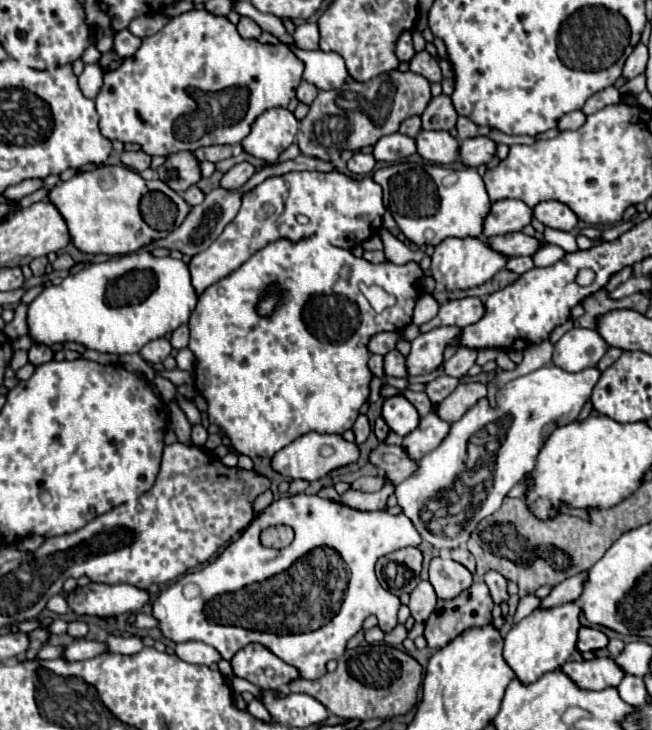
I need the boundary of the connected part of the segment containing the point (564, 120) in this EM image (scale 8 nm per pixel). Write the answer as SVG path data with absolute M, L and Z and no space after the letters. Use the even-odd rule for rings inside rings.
M575 111L575 113L569 113L567 117L561 117L559 121L559 129L565 131L565 129L579 129L581 125L585 125L587 121L587 115L583 111Z

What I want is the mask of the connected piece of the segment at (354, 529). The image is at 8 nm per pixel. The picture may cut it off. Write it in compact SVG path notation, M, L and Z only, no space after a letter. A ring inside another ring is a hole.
M291 495L281 497L257 513L255 521L231 543L225 553L205 565L201 571L187 573L183 579L169 585L153 603L153 617L159 621L161 633L175 641L203 641L215 647L223 659L231 659L239 649L249 643L261 643L277 657L297 667L303 679L319 679L327 673L327 663L339 659L347 641L363 629L363 621L369 615L379 617L379 629L389 633L397 625L397 611L401 607L399 597L385 591L375 577L375 563L379 557L403 549L407 545L421 545L421 533L411 525L411 519L401 515L389 515L387 511L357 511L343 503L323 499L317 495ZM271 525L289 525L295 531L295 539L285 549L267 549L261 545L261 529ZM195 583L199 595L185 599L183 587Z

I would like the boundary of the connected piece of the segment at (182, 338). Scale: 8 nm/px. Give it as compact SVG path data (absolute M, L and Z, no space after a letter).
M181 325L181 327L177 327L171 333L171 345L175 349L183 349L183 347L187 347L187 343L189 343L189 327L187 325Z

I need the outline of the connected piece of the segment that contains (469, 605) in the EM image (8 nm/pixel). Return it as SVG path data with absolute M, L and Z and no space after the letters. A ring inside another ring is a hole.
M479 571L474 573L473 587L463 591L457 599L437 603L435 611L425 621L425 639L431 649L441 649L443 645L447 645L447 641L455 639L459 633L463 633L463 629L469 629L471 625L485 625L487 621L491 621L491 595L484 582L484 574Z

